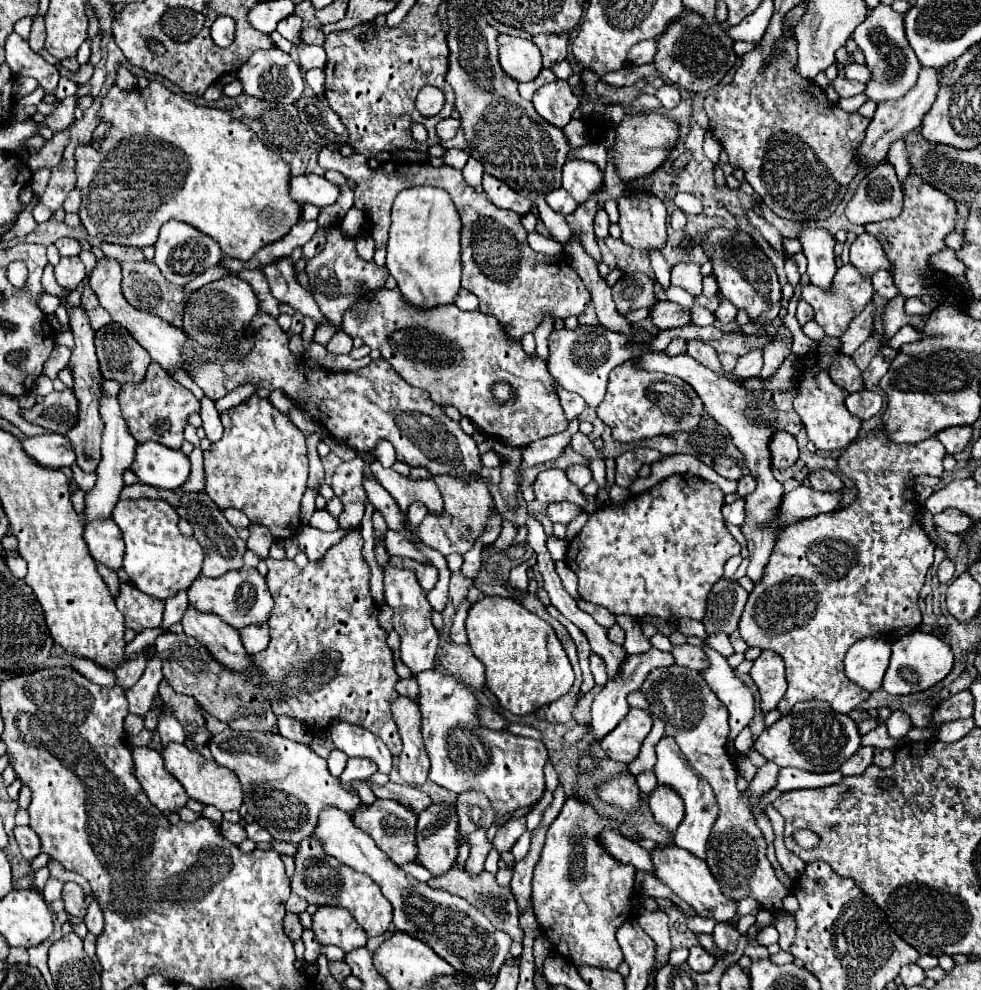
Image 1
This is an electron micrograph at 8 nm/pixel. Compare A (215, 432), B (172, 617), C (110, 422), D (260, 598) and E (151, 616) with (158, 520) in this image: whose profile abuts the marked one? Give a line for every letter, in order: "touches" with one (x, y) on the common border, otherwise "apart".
A: apart
B: touches (175, 594)
C: touches (113, 508)
D: touches (193, 582)
E: touches (145, 592)

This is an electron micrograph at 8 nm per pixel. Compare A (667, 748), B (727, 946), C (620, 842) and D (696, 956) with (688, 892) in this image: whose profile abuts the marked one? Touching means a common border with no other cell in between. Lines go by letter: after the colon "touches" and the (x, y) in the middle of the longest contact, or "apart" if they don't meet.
A: touches (690, 852)
B: touches (727, 922)
C: touches (653, 863)
D: apart

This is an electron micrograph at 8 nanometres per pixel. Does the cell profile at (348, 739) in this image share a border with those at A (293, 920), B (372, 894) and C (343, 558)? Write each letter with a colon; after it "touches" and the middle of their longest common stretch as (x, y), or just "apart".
A: apart
B: apart
C: touches (363, 729)

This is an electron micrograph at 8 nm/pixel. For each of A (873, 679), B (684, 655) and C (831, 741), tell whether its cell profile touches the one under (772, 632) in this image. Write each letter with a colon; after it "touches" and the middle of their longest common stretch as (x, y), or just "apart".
A: touches (846, 653)
B: apart
C: touches (820, 700)

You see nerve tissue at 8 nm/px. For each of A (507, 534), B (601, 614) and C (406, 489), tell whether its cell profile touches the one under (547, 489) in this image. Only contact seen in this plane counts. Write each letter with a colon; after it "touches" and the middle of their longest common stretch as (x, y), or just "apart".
A: apart
B: apart
C: apart

